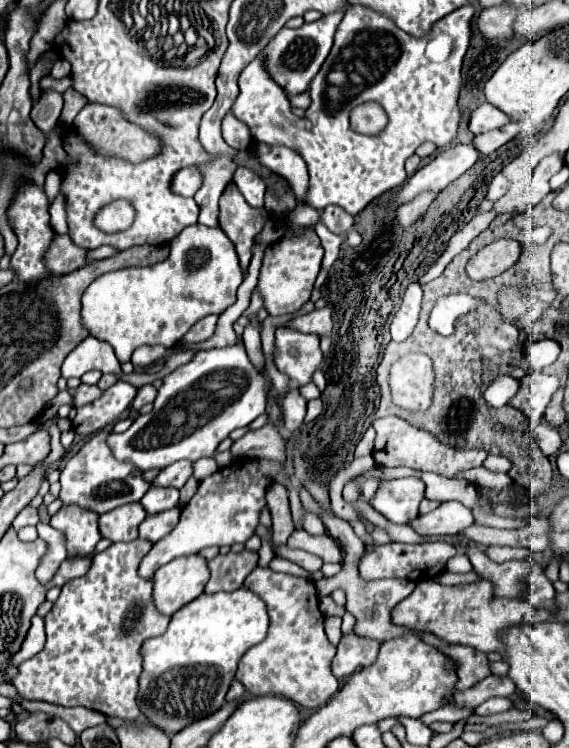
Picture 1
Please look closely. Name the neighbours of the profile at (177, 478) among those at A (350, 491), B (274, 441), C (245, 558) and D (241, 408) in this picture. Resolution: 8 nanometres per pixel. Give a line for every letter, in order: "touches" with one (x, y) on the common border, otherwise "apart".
A: apart
B: apart
C: apart
D: touches (176, 461)

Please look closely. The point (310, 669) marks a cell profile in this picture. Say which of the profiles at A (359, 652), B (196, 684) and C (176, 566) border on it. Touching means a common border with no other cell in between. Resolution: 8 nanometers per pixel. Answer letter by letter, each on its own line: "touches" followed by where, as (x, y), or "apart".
A: touches (331, 665)
B: touches (267, 629)
C: apart

